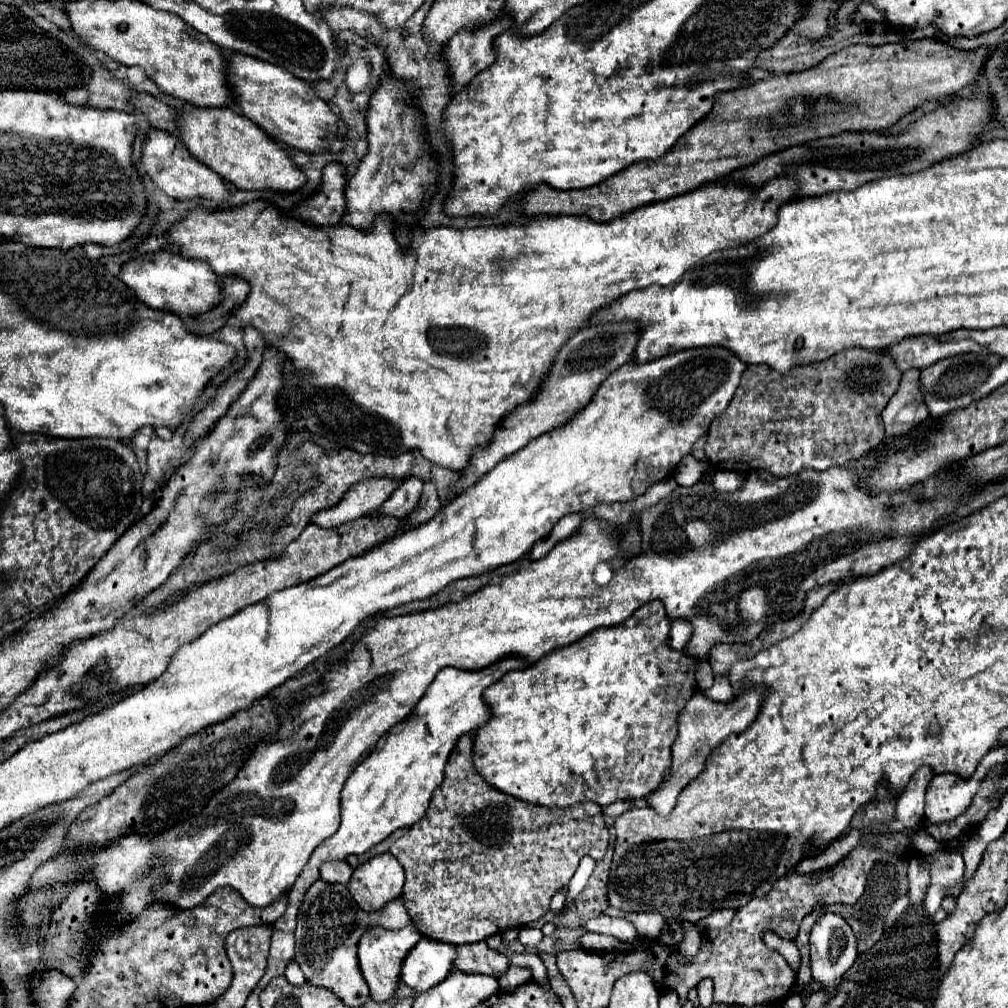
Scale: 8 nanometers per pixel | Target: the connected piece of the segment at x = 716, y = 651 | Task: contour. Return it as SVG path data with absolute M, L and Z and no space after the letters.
M714 645L708 655L708 661L716 675L728 675L732 663L742 655L744 653L738 653L738 649L734 645Z

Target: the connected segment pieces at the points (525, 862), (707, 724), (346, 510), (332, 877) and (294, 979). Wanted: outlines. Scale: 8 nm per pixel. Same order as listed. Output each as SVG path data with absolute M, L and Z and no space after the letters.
M464 733L448 757L444 781L432 793L426 815L390 847L390 853L406 871L402 899L418 931L434 941L464 945L484 941L486 937L502 933L508 927L538 921L548 911L552 895L568 885L580 859L590 855L594 861L600 861L606 855L606 849L608 827L602 817L602 807L596 803L576 803L568 809L550 809L500 793L498 789L486 785L486 781L474 771L472 737Z
M750 689L750 691L742 693L738 699L728 701L728 703L716 703L716 701L710 701L708 697L696 693L686 703L686 707L678 713L678 735L672 743L672 777L664 783L662 789L656 789L654 793L648 795L648 805L656 807L656 811L662 817L666 817L674 809L680 791L694 777L698 777L704 771L706 759L712 753L712 749L716 749L728 735L746 731L752 725L752 721L756 719L762 701L764 701L762 689Z
M366 479L358 485L354 485L336 507L318 511L310 521L320 527L338 527L350 519L358 519L364 515L374 513L382 507L382 503L394 493L396 487L400 487L404 479Z
M328 861L322 865L322 879L330 881L330 883L340 883L340 885L348 885L350 877L352 877L352 867L346 861Z
M292 963L290 967L286 967L284 977L286 977L292 985L302 985L302 983L306 981L306 979L304 979L304 975L302 975L302 971L300 971L300 967L298 967L296 963Z

